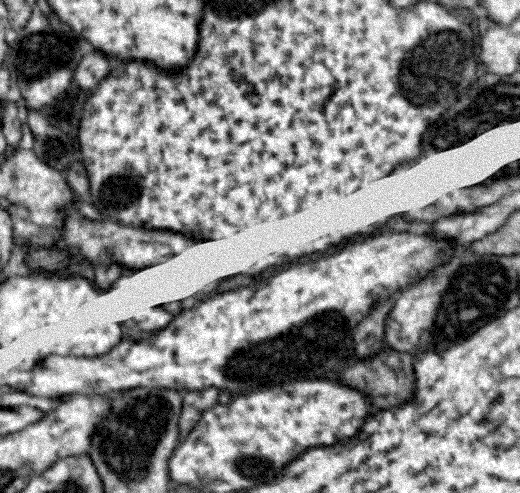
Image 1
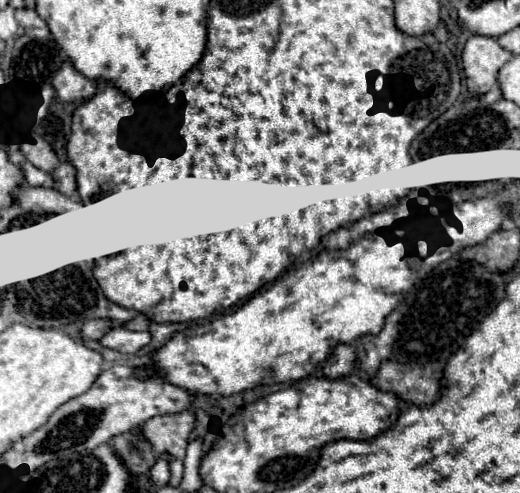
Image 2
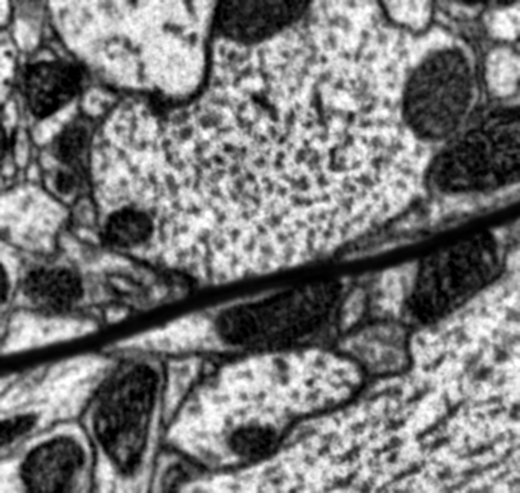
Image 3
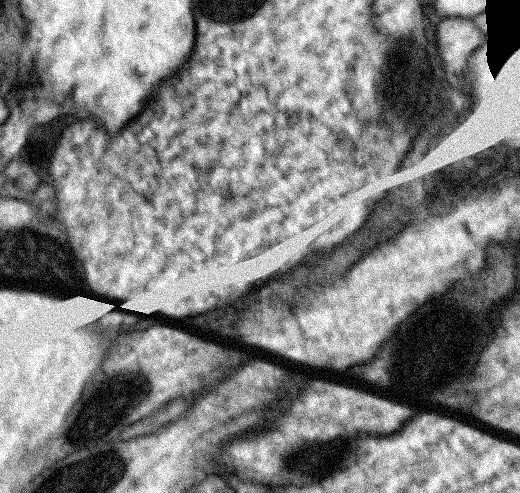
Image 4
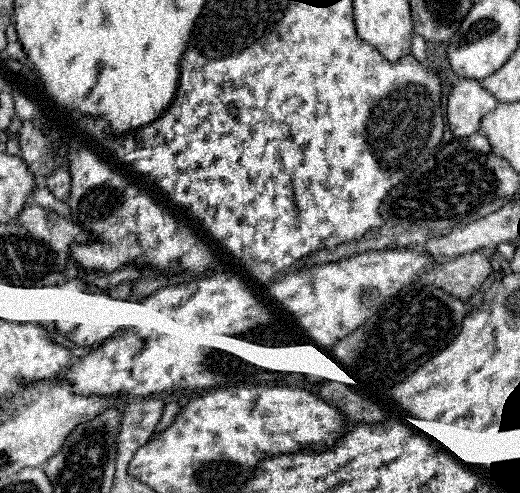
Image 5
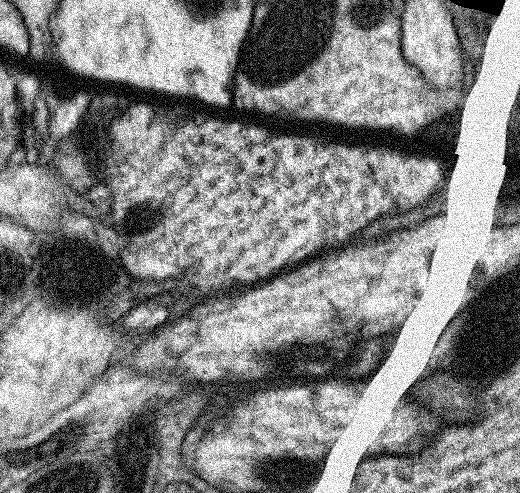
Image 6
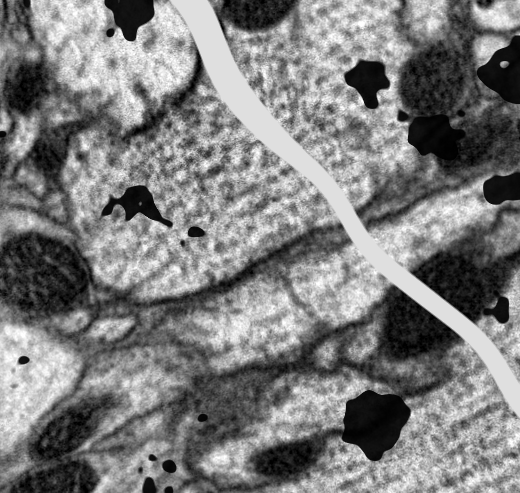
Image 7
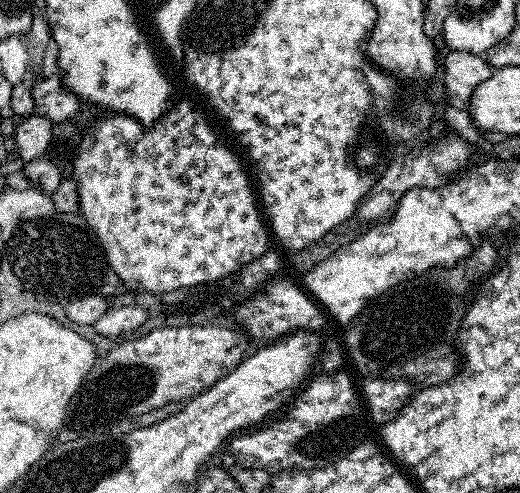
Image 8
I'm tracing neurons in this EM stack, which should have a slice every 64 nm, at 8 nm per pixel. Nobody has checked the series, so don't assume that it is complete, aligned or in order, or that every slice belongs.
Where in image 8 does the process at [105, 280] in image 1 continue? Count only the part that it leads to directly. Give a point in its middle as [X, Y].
[90, 309]

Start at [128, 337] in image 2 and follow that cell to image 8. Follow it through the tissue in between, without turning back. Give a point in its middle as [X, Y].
[115, 323]

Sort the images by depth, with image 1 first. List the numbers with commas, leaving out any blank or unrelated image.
1, 3, 5, 6, 2, 7, 4, 8

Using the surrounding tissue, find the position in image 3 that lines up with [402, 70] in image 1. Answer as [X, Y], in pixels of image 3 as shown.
[411, 95]

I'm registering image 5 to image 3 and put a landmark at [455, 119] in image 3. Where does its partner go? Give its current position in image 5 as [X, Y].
[420, 152]

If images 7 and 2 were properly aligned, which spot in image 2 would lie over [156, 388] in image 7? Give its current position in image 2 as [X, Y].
[169, 399]

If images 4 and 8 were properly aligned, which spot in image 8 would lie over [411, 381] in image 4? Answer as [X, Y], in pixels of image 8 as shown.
[389, 349]

